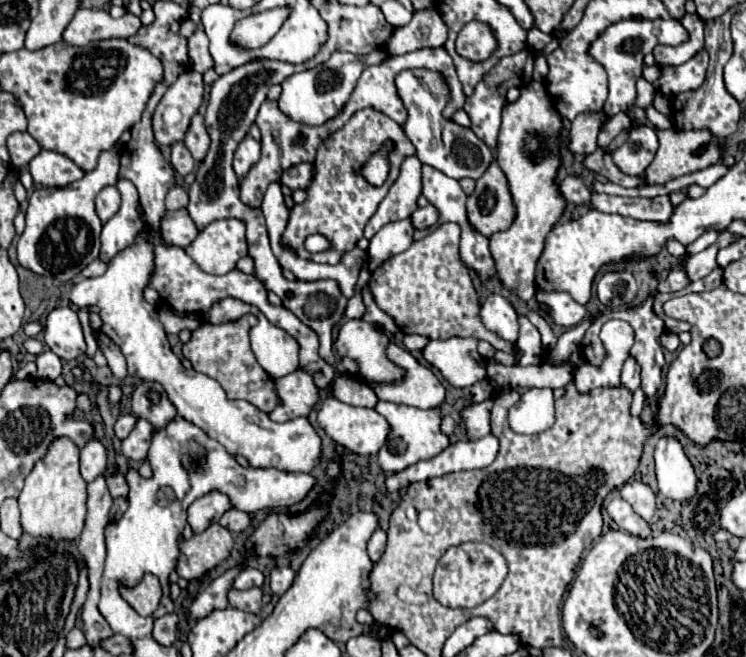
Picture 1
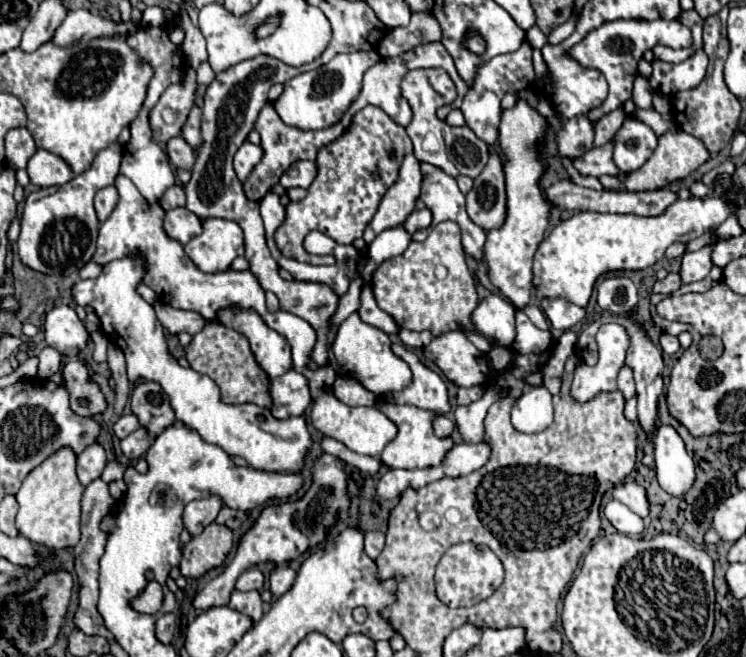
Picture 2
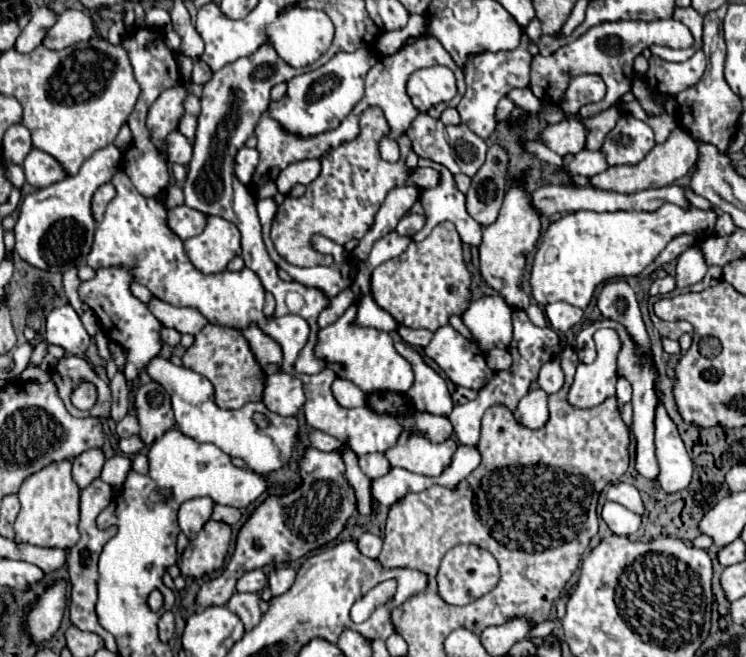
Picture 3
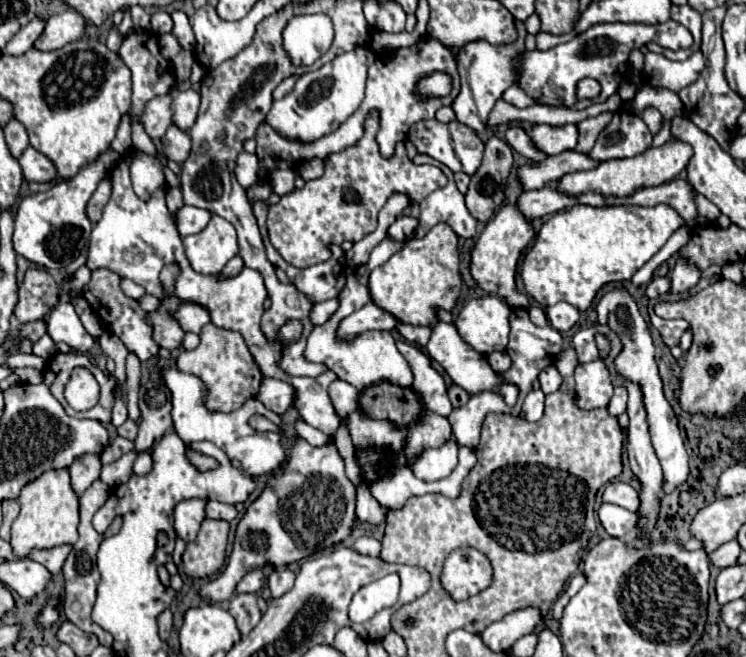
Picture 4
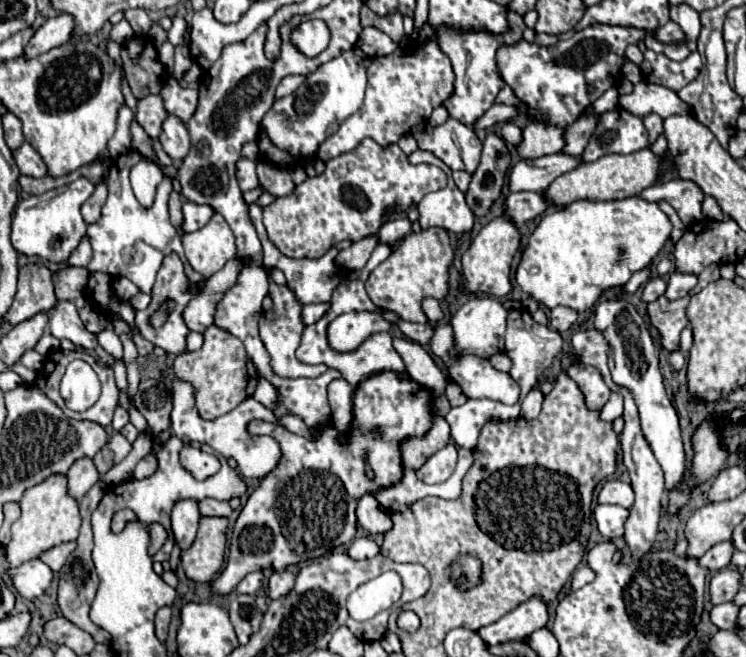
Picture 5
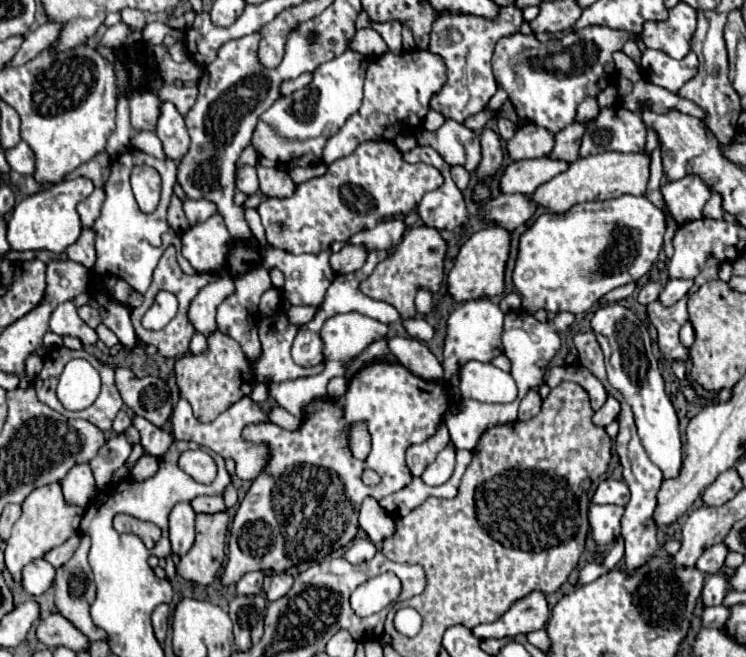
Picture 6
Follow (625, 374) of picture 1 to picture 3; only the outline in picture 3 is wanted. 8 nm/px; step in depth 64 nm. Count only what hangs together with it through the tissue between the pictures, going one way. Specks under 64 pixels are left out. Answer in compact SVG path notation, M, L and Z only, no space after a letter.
M624 376L618 378L616 398L618 398L618 404L620 404L620 406L624 406L626 402L630 402L630 398L632 398L632 386L628 384L628 380L624 380Z

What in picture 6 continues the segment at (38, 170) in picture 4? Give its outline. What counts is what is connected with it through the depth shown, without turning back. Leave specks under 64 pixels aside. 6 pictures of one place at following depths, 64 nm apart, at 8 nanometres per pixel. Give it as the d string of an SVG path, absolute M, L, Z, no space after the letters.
M20 142L18 146L10 148L6 152L6 160L8 164L12 166L12 170L20 172L20 174L28 174L32 176L36 172L36 158L34 158L34 152L28 148L28 144Z

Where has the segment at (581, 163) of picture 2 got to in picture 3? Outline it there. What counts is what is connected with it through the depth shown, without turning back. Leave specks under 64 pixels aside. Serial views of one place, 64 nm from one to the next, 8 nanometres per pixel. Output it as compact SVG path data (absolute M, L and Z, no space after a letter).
M582 150L574 156L564 156L564 158L566 158L572 172L582 174L582 176L590 176L590 178L610 168L610 164L604 160L604 152L600 152L600 150L596 150L596 152Z

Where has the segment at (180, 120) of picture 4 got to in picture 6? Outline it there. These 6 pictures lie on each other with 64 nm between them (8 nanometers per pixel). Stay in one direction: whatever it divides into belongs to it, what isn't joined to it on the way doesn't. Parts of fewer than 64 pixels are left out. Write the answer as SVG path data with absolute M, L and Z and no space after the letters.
M164 84L160 88L160 100L168 100L176 106L176 110L186 116L192 108L192 104L196 102L196 96L198 96L198 88L196 86L182 86L182 88L176 88L174 84Z

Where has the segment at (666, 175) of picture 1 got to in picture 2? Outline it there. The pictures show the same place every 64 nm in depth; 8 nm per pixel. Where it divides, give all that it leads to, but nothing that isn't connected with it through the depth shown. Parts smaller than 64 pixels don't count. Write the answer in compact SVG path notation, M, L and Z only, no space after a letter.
M670 128L668 132L664 132L658 138L658 148L652 154L652 158L636 172L626 174L624 180L616 178L616 176L600 176L600 182L606 188L626 188L628 192L642 192L642 190L656 190L656 188L664 188L666 184L670 184L676 178L686 178L690 176L694 170L698 170L704 162L708 162L710 152L708 148L704 148L704 144L700 144L700 140L696 140L696 136L688 136L688 132L678 130L678 128Z

